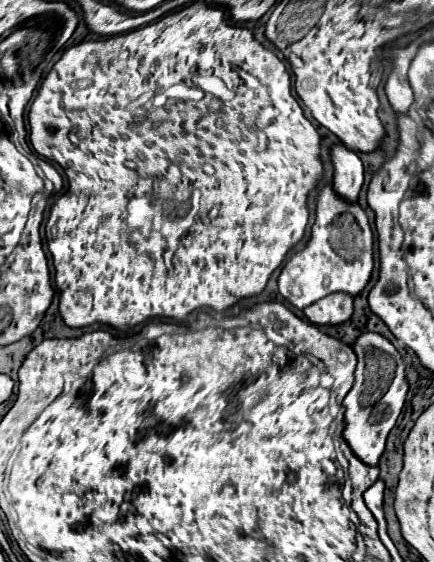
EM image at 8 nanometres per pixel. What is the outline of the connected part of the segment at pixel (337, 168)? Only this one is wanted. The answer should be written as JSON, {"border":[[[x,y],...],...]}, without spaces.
{"border":[[[338,144],[332,148],[334,162],[334,192],[346,202],[358,202],[360,188],[364,184],[364,168],[358,154]]]}

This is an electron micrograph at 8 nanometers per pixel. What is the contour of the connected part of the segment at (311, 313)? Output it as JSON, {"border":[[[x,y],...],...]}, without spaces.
{"border":[[[344,294],[326,296],[324,300],[318,300],[316,304],[312,304],[312,308],[304,310],[306,318],[316,326],[344,324],[344,322],[348,322],[352,318],[352,312],[354,312],[352,298],[344,296]]]}

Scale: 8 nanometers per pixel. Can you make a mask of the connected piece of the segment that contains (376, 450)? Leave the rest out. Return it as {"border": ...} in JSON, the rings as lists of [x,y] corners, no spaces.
{"border":[[[366,332],[354,342],[354,352],[358,356],[358,368],[356,368],[356,380],[348,396],[344,398],[346,408],[346,426],[344,426],[344,440],[352,448],[352,452],[370,466],[378,466],[378,460],[384,452],[386,438],[390,430],[394,428],[404,400],[408,392],[408,380],[406,380],[406,364],[398,350],[380,334]]]}

